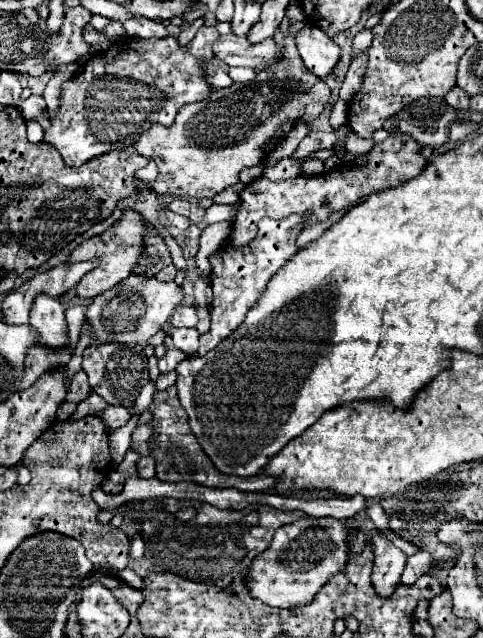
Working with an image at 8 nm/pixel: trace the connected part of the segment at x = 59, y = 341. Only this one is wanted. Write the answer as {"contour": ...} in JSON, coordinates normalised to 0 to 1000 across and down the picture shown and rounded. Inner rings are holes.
{"contour":[[[79,461],[66,473],[62,508],[83,520],[83,539],[124,545],[137,539],[133,483],[99,461]]]}

